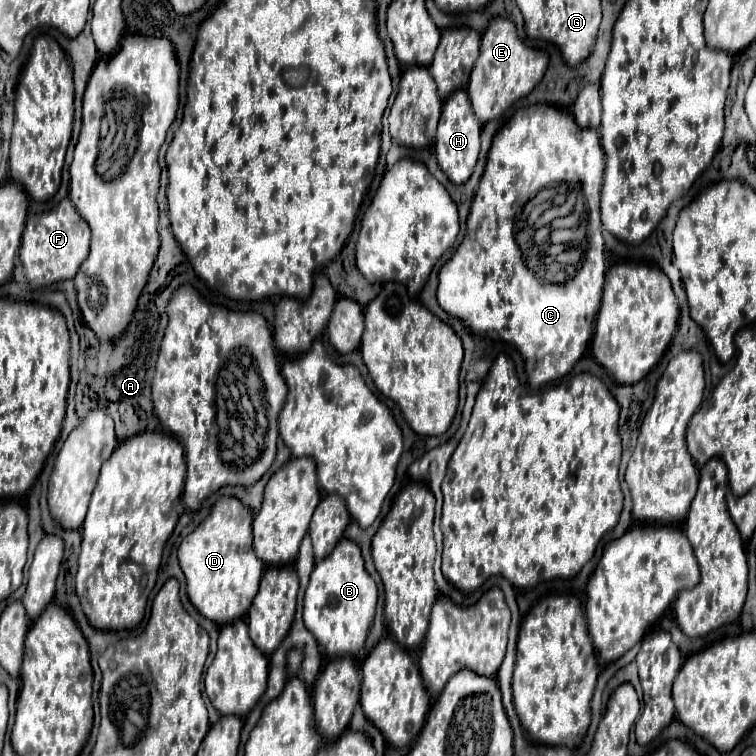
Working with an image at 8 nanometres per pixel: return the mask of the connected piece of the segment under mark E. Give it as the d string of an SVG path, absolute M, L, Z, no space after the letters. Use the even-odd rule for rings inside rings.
M495 17L483 33L481 55L475 61L469 89L467 89L477 121L481 125L489 123L491 119L499 117L507 107L511 107L517 99L525 97L541 81L547 69L547 63L549 63L549 57L545 51L525 47L525 43L517 37L515 23L503 17Z

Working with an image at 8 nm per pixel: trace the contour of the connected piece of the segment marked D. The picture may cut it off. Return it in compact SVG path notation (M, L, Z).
M221 497L211 515L179 547L179 563L187 579L189 599L203 617L217 625L245 617L259 589L265 565L253 551L251 521L253 513L249 507L233 497Z

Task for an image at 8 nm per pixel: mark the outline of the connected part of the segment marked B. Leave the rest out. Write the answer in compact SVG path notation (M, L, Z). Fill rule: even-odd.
M343 537L339 545L335 545L331 557L325 557L315 565L305 591L303 619L307 629L313 633L321 655L357 655L365 647L365 639L373 625L375 605L377 585L365 571L361 549L355 541Z

